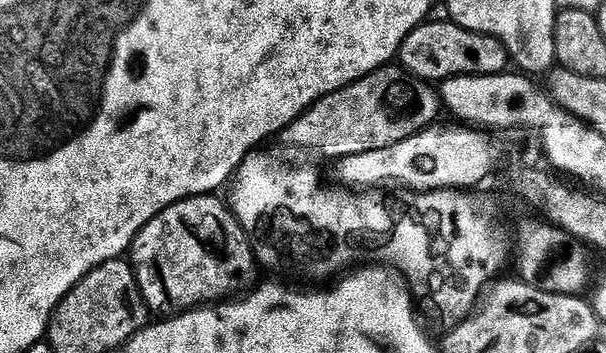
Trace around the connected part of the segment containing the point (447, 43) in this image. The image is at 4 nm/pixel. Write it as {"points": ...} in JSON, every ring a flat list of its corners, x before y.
{"points":[[431,19,416,26,408,34,408,38,404,38,396,60,409,75,411,72,418,76,414,78,422,82,441,82,450,80,453,76,500,74,511,67,510,52,499,40,479,32,464,30,449,19,441,19]]}

